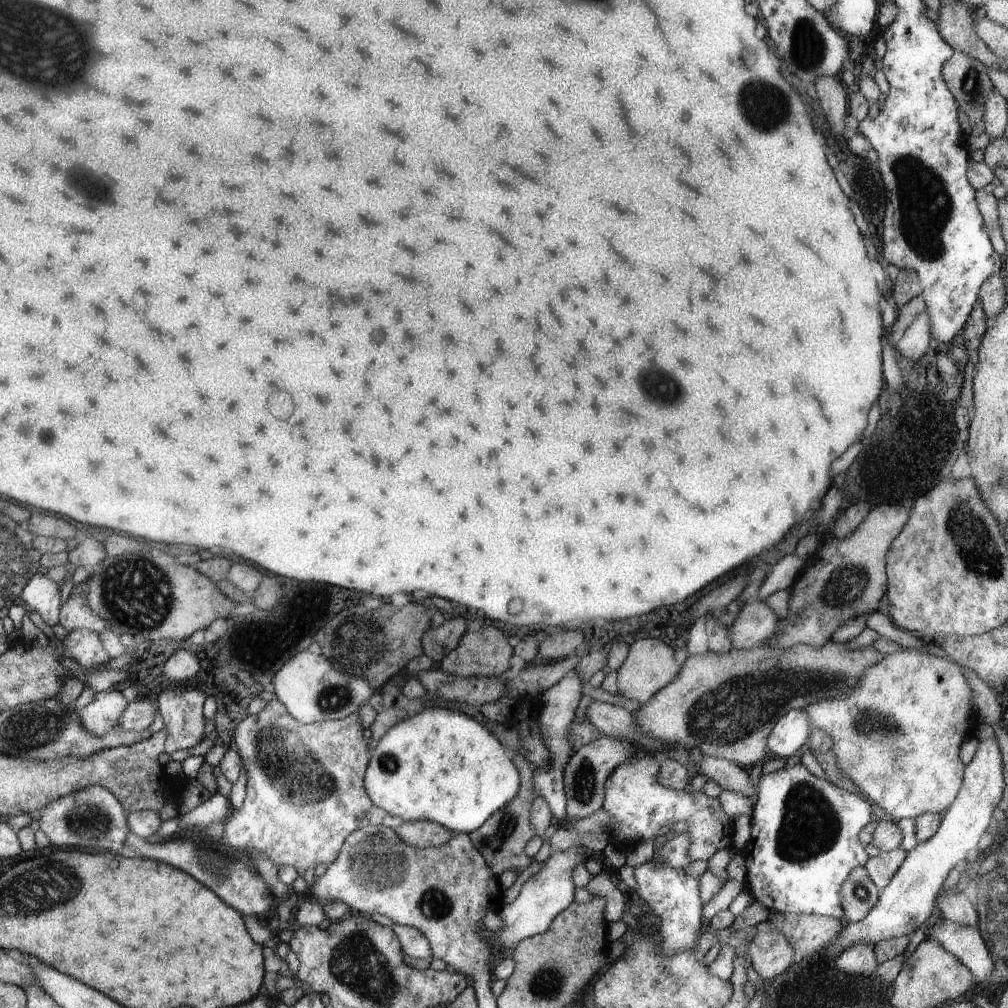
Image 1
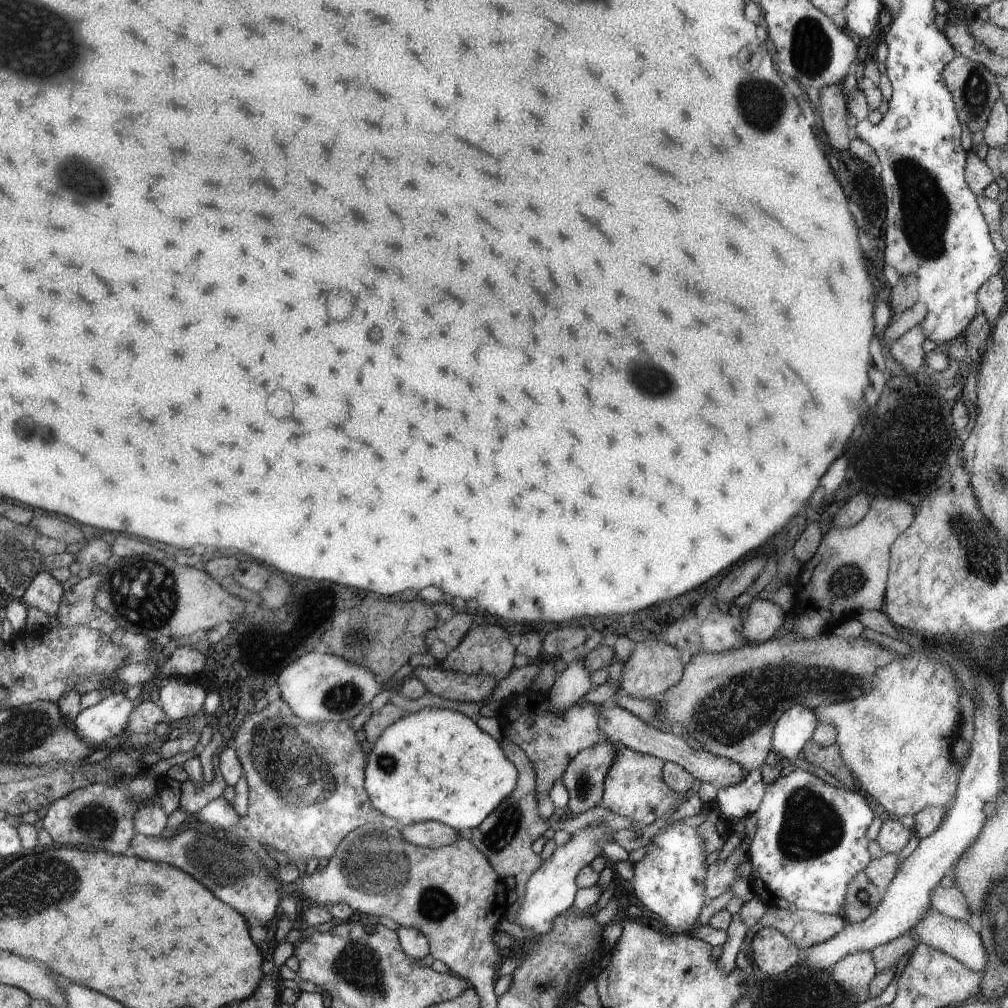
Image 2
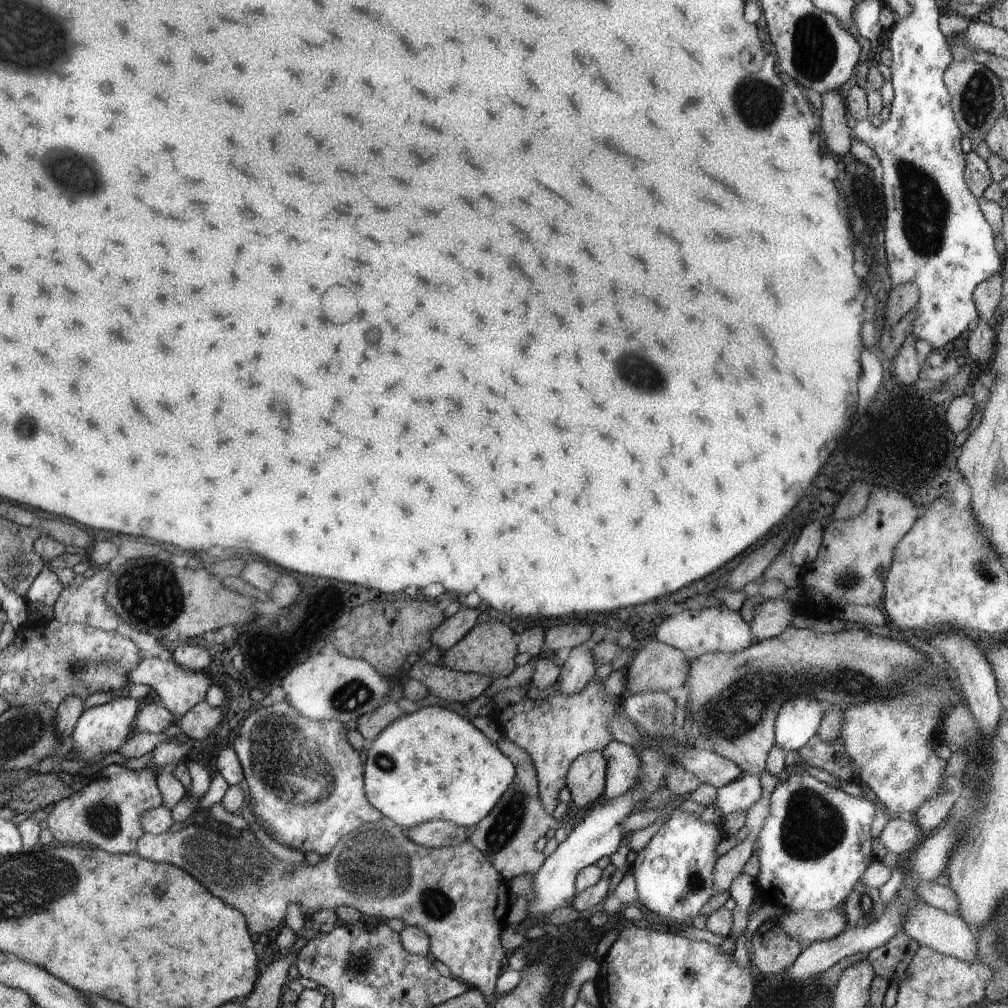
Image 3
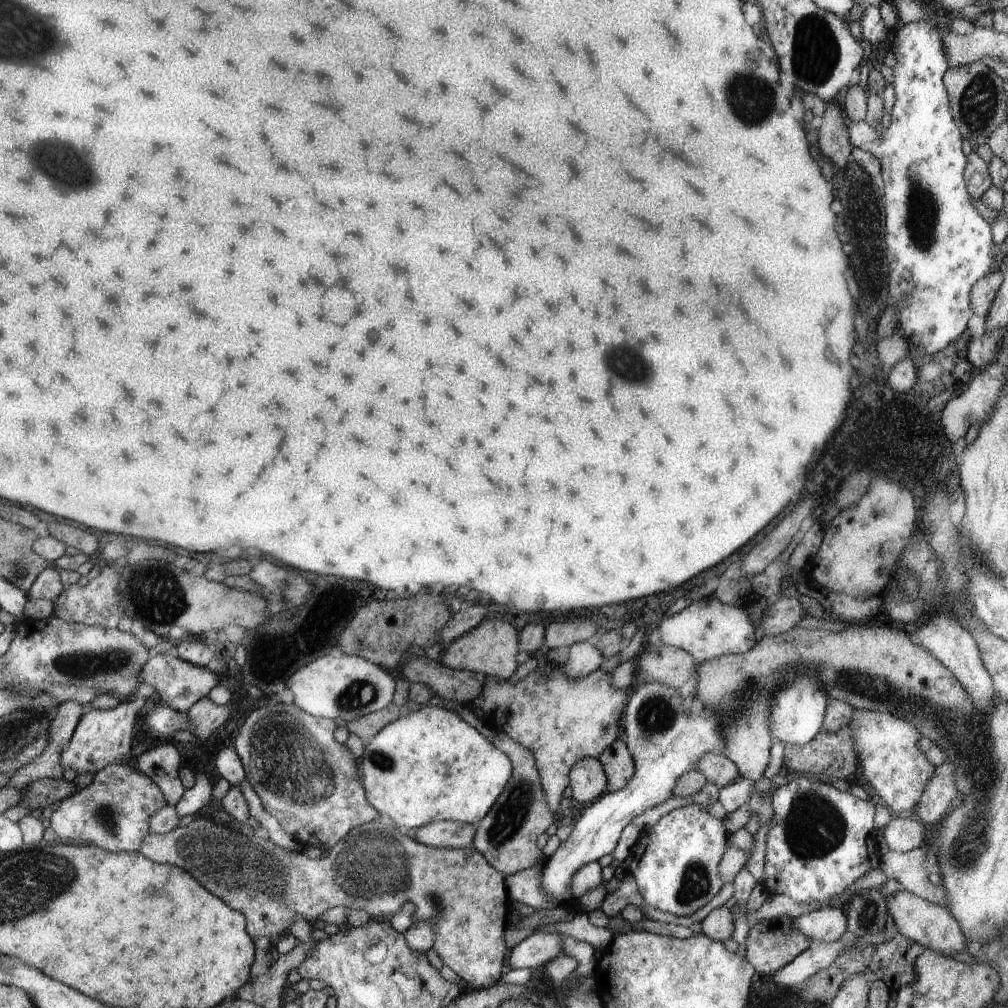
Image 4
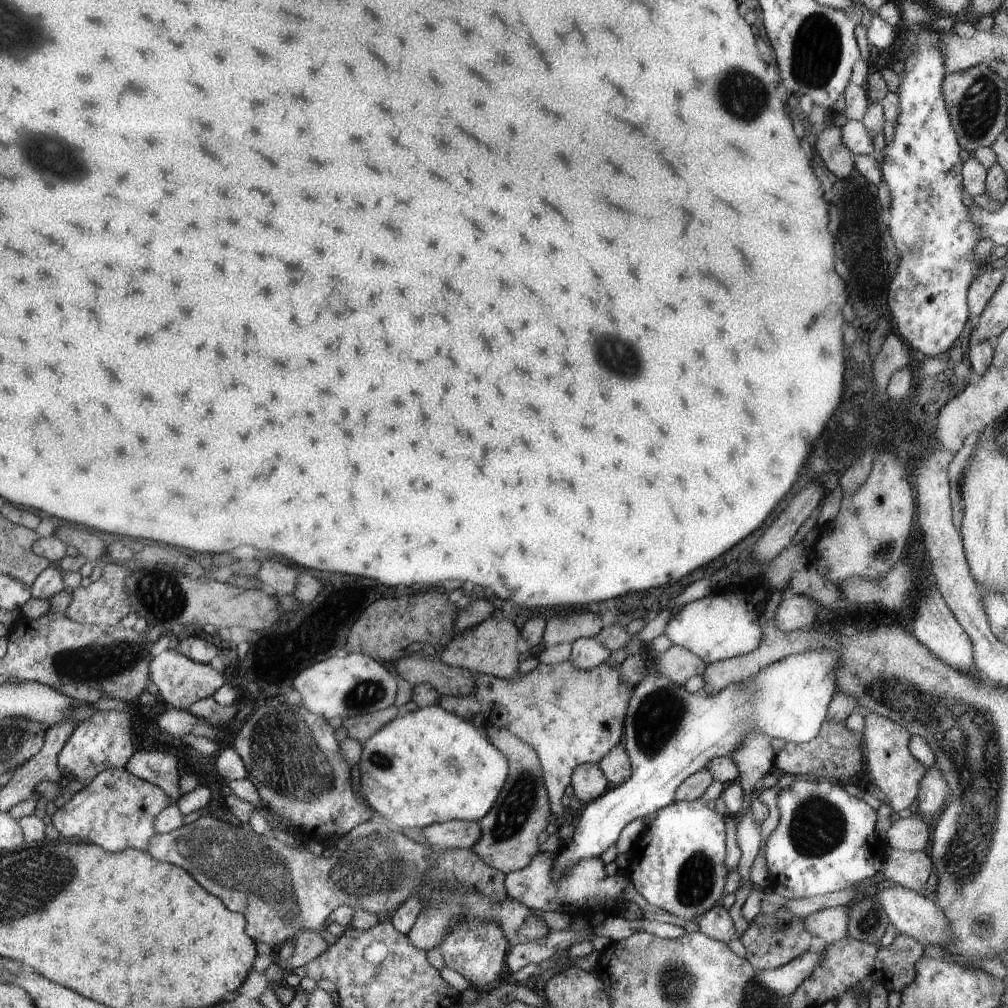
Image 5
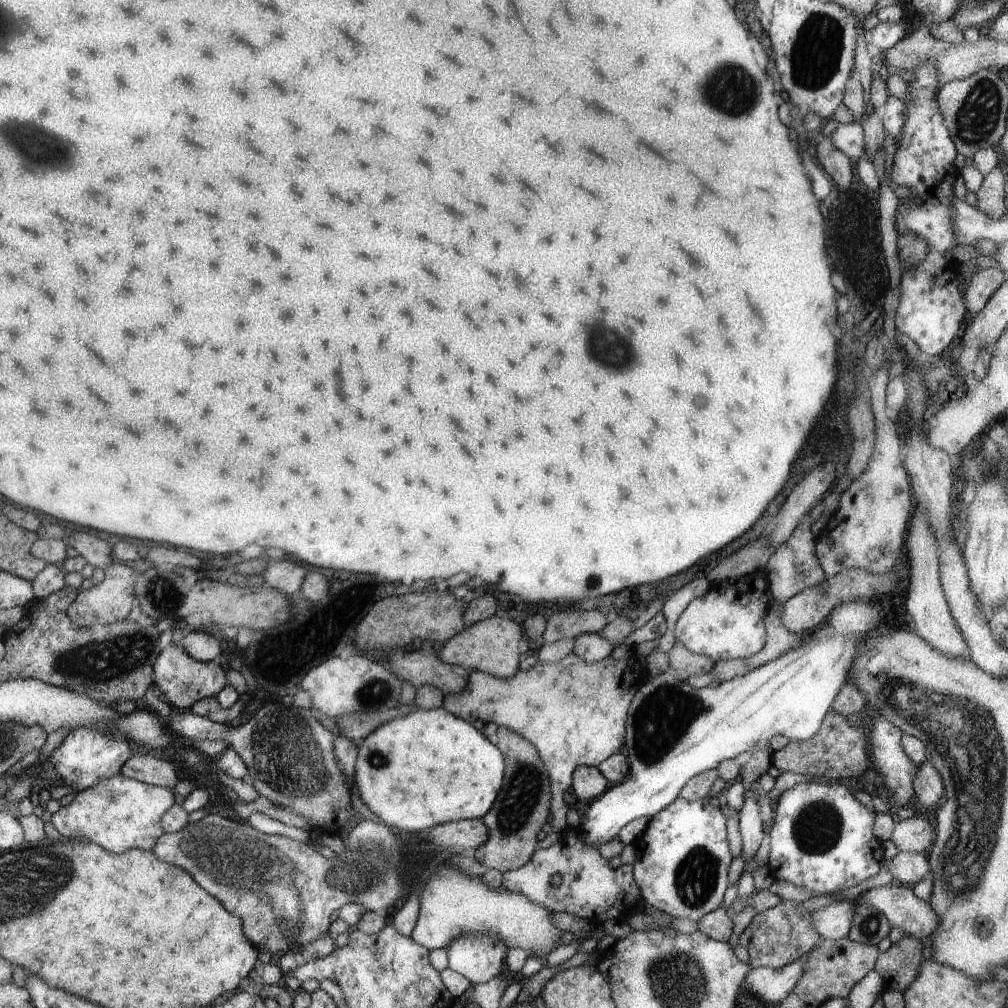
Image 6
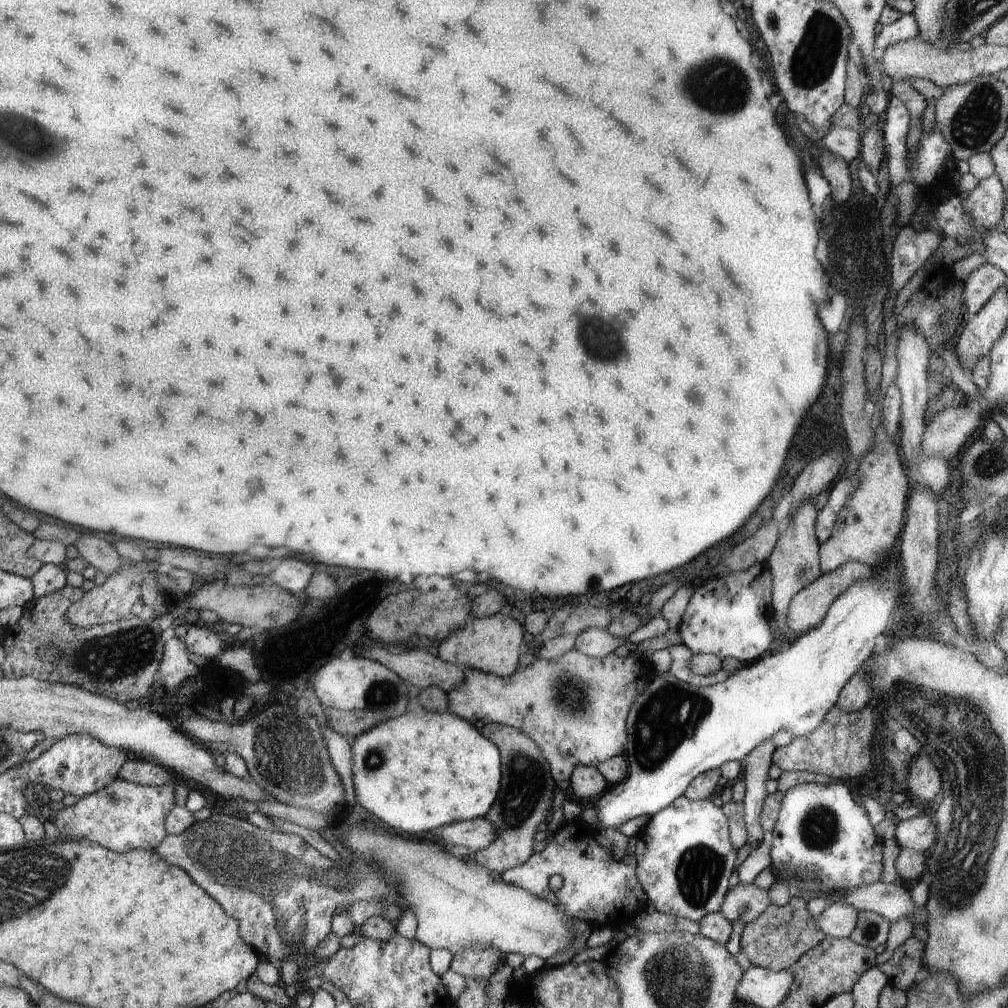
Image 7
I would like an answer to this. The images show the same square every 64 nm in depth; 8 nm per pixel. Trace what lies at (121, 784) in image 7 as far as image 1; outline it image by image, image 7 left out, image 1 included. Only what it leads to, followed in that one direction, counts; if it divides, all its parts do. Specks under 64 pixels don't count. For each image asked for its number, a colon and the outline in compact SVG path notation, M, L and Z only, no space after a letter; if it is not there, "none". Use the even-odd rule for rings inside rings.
1: M101 786L85 788L71 796L63 796L53 804L47 804L39 810L37 828L47 836L55 848L91 848L91 850L109 850L111 854L123 854L123 844L131 834L127 824L127 810L121 806L117 796Z
2: M149 766L149 772L137 776L135 780L123 780L123 784L109 786L109 784L89 784L81 790L71 792L69 796L53 802L43 818L43 830L49 838L59 846L73 846L73 848L91 848L91 850L105 850L115 856L129 854L131 840L135 838L133 816L137 812L139 802L149 802L157 806L159 800L159 778L163 776L157 766Z
3: M113 764L113 766L103 768L101 778L91 780L79 792L53 804L53 810L47 814L45 824L47 824L47 830L55 836L55 842L73 842L75 846L91 846L91 848L105 850L109 854L133 854L137 848L137 840L145 834L143 824L141 824L143 812L147 812L151 808L159 808L161 804L163 804L163 796L157 786L155 770L145 768L145 770L133 772L119 764Z
4: M107 764L105 768L101 768L95 776L95 780L85 786L83 790L77 790L73 796L61 800L59 808L51 814L49 822L51 822L51 830L55 830L55 834L59 834L59 842L83 842L83 844L89 844L89 846L95 846L95 848L103 848L111 854L119 854L119 852L137 852L139 846L143 844L143 838L149 832L149 818L159 812L163 806L167 806L167 800L161 792L161 788L149 778L145 776L143 772L137 772L133 768L129 768L127 764L125 766L119 766L119 764Z
5: M109 768L73 794L49 820L59 832L59 840L95 844L111 854L123 850L145 852L149 840L155 836L155 816L169 804L171 798L159 786L135 778L125 768Z
6: M119 772L111 778L99 778L89 790L73 794L73 802L51 816L51 824L61 834L61 840L93 842L113 854L127 850L149 852L163 836L161 816L173 806L175 798L169 788L149 786Z

